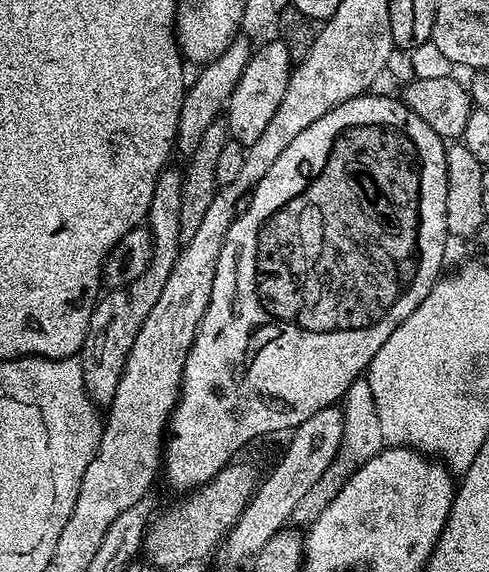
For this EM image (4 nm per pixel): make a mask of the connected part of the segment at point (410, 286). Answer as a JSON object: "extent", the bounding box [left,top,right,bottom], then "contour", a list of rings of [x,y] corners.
{"extent":[162,93,450,493],"contour":[[[365,93],[354,97],[334,109],[330,109],[330,113],[326,113],[326,117],[318,117],[318,121],[314,121],[314,125],[302,129],[302,133],[298,133],[298,137],[294,137],[294,141],[290,141],[290,146],[278,156],[278,161],[274,161],[274,165],[270,165],[270,173],[266,173],[266,177],[262,177],[262,181],[258,181],[258,185],[252,188],[250,198],[247,200],[247,203],[249,202],[248,208],[246,208],[246,203],[243,210],[237,214],[236,220],[230,225],[230,233],[226,233],[222,245],[222,257],[218,257],[218,269],[214,273],[214,289],[210,289],[210,305],[198,325],[192,348],[186,357],[184,380],[180,383],[180,399],[176,403],[176,408],[172,411],[171,419],[168,420],[166,442],[162,456],[162,475],[163,478],[168,478],[169,485],[174,490],[180,491],[179,493],[194,491],[202,484],[208,483],[220,470],[239,456],[236,454],[247,443],[254,442],[259,435],[268,435],[271,431],[291,432],[298,425],[302,425],[302,421],[306,421],[306,417],[314,417],[314,413],[318,413],[318,409],[326,409],[339,404],[347,390],[350,389],[351,383],[367,372],[370,361],[374,361],[374,353],[378,353],[378,349],[382,349],[382,345],[386,345],[386,337],[390,337],[390,333],[394,333],[394,329],[398,329],[398,325],[402,325],[402,321],[406,321],[406,317],[410,317],[410,313],[414,313],[414,309],[418,309],[418,305],[422,305],[422,301],[428,296],[432,286],[441,278],[440,266],[444,263],[444,246],[450,242],[448,226],[446,225],[445,140],[441,139],[438,133],[434,133],[434,129],[430,129],[430,125],[426,125],[426,121],[422,121],[422,117],[418,117],[418,113],[414,113],[399,98],[391,99],[388,95],[376,94]]]}

